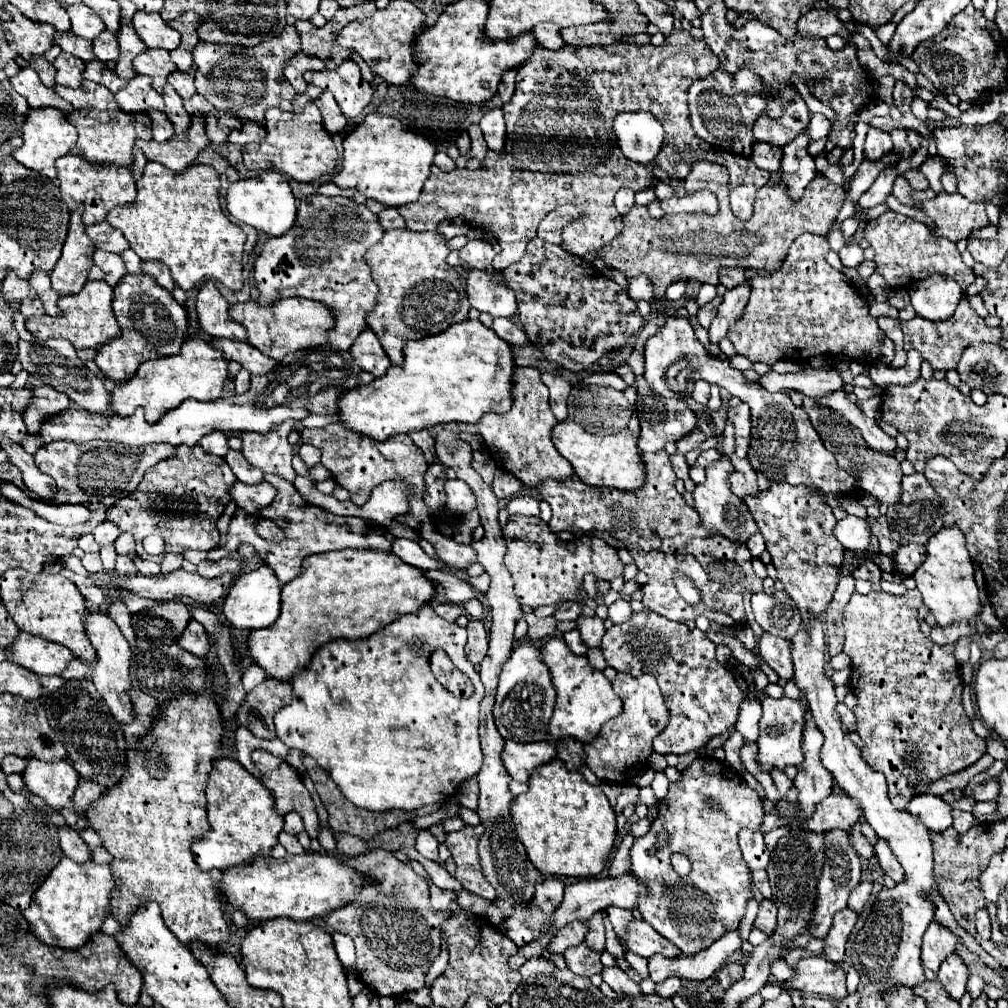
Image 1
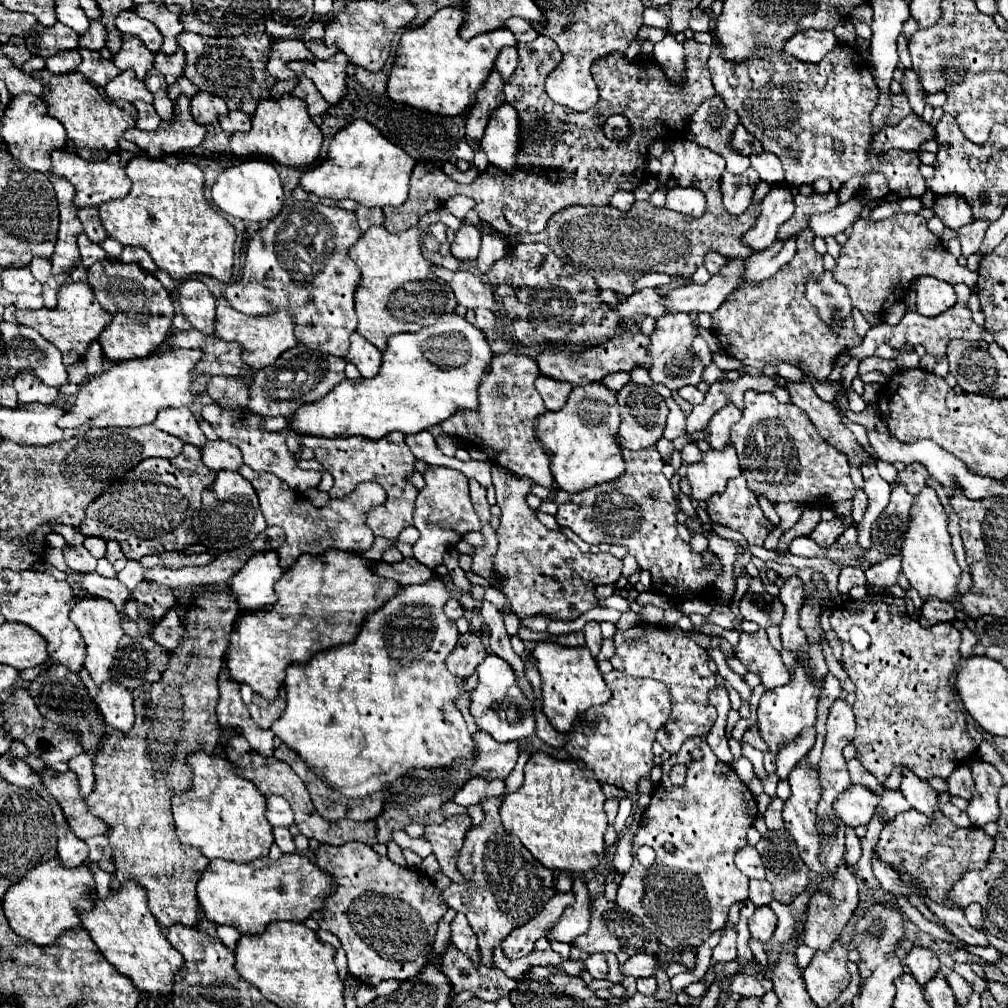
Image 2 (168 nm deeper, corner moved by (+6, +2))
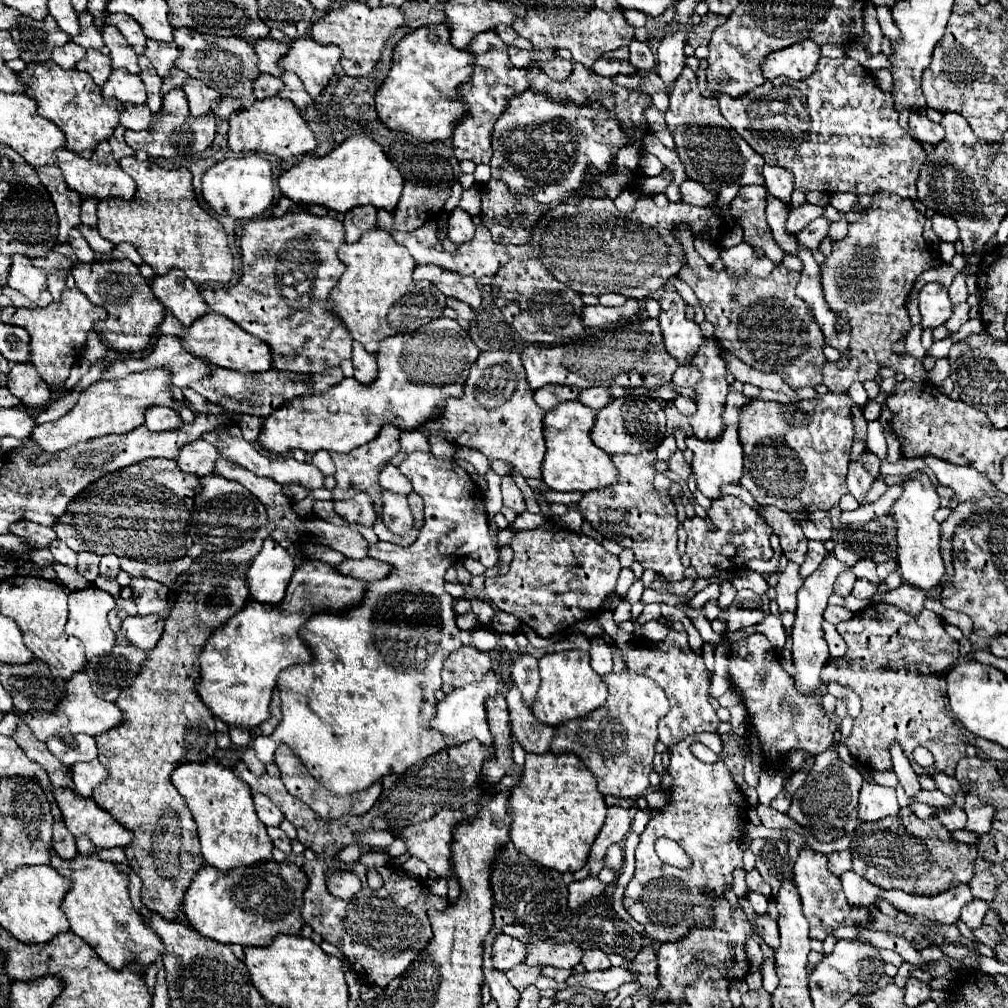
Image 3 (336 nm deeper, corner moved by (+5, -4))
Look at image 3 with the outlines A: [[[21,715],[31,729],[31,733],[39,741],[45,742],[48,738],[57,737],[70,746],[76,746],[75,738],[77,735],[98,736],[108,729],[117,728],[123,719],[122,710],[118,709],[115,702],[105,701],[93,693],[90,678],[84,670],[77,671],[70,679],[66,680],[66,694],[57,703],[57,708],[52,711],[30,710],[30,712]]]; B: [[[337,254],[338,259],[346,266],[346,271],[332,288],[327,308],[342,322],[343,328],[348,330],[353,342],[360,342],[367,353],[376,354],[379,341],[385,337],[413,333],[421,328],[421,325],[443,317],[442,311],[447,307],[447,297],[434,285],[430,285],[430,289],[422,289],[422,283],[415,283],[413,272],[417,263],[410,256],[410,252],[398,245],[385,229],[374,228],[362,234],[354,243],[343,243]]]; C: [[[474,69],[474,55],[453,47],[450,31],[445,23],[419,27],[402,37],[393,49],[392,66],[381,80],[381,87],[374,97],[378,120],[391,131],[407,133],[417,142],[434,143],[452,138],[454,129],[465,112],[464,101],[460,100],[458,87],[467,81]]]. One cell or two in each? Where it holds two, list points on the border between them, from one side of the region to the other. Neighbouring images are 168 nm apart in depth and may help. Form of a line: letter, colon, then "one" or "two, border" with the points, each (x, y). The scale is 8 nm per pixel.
A: one
B: one
C: one

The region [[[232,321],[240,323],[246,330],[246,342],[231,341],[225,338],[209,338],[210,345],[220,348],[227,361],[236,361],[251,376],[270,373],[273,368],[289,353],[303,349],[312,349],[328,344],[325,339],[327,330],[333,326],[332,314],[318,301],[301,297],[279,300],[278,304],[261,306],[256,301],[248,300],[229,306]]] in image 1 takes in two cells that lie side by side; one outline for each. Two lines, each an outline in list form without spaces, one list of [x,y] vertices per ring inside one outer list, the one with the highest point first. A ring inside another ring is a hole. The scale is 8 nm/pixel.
[[[301,297],[279,300],[278,304],[270,306],[261,306],[256,301],[248,300],[230,305],[228,313],[232,321],[240,323],[246,330],[246,343],[276,362],[282,361],[289,353],[328,344],[325,335],[333,326],[332,314],[328,308],[324,308],[318,301]]]
[[[209,338],[210,345],[220,348],[227,361],[236,361],[243,369],[251,373],[251,376],[260,376],[270,373],[278,364],[274,359],[261,353],[259,349],[246,342],[231,341],[225,338]]]

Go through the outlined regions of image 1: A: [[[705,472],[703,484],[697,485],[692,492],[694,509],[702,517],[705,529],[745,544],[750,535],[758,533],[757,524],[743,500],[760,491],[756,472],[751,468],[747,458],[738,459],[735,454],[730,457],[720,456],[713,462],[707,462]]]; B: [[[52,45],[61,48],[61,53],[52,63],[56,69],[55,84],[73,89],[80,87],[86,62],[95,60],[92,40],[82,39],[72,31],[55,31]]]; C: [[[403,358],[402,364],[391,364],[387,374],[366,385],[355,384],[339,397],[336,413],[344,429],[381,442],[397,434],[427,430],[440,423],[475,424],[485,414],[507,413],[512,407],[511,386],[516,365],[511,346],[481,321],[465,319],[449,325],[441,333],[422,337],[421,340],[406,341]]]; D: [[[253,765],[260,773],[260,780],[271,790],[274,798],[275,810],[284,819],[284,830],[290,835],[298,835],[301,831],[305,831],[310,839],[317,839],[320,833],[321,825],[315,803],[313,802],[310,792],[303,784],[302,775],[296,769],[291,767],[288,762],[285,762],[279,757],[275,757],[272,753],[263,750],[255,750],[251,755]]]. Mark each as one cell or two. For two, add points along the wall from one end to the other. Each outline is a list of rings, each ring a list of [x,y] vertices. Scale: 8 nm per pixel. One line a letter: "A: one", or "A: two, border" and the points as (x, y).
A: two, border (730, 457), (734, 466), (734, 469), (728, 476), (730, 489), (742, 499)
B: two, border (61, 52), (69, 52), (85, 62)
C: one
D: two, border (283, 816), (290, 810), (294, 810), (302, 819), (304, 829)

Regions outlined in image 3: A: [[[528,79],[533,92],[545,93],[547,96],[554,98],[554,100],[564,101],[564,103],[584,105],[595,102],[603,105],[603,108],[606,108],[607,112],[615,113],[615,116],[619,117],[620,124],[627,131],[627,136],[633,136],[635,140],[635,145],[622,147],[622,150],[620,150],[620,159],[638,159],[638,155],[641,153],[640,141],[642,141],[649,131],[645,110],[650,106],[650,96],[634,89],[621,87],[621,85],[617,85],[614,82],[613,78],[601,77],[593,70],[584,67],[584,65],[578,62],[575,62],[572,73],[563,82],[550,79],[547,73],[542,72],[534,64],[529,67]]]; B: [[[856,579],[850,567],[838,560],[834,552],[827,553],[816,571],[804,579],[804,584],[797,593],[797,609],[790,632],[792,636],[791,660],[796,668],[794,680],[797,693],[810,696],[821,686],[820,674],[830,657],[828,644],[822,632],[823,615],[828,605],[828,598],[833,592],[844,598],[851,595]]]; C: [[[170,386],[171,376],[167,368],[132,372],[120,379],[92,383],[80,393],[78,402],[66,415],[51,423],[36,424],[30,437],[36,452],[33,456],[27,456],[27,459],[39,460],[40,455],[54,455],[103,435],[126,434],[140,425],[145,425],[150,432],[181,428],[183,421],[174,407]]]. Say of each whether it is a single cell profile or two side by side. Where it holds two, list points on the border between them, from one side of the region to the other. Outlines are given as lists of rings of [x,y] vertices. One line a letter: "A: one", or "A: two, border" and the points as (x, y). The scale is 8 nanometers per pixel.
A: one
B: two, border (849, 569), (843, 570), (835, 578), (832, 586), (833, 591)
C: two, border (173, 406), (152, 404), (143, 413), (143, 424)

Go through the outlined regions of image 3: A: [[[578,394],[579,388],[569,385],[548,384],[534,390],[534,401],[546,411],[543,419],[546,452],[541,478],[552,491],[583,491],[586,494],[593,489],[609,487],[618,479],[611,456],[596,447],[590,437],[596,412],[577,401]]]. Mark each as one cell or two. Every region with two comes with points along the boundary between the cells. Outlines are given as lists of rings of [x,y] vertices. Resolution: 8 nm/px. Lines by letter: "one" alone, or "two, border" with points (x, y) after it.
A: two, border (576, 400), (565, 400), (546, 412)

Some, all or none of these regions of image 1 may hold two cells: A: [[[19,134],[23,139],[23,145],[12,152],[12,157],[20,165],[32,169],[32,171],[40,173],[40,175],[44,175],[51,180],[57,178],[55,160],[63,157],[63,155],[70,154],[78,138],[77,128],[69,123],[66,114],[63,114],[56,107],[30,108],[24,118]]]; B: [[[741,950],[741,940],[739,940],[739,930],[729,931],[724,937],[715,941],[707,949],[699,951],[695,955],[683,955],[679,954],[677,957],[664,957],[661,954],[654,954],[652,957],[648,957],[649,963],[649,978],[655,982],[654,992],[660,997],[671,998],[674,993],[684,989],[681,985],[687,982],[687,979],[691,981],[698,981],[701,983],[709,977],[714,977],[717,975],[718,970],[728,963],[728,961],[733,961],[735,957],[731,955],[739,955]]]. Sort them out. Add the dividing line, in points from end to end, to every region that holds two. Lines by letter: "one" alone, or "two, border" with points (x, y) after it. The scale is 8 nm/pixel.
A: one
B: two, border (683, 982), (677, 976), (668, 976), (656, 984)

